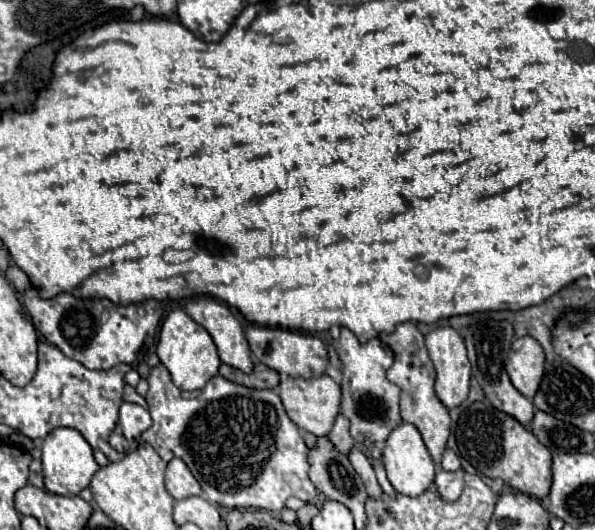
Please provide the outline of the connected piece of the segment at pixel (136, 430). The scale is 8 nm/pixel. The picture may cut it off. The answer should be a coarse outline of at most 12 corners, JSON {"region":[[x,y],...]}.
{"region":[[125,402],[119,426],[127,440],[139,438],[153,420],[149,410]]}

